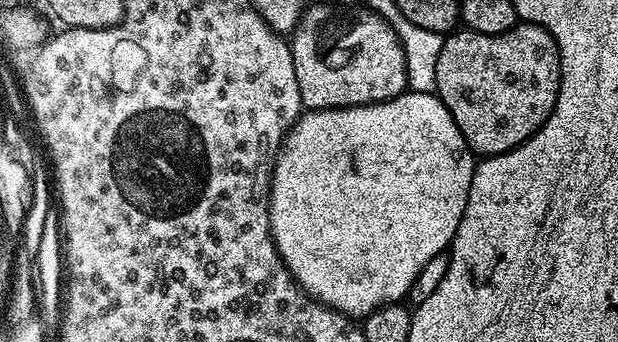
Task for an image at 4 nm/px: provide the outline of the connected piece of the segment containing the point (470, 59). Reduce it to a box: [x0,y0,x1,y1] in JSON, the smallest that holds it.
[435,22,561,156]

